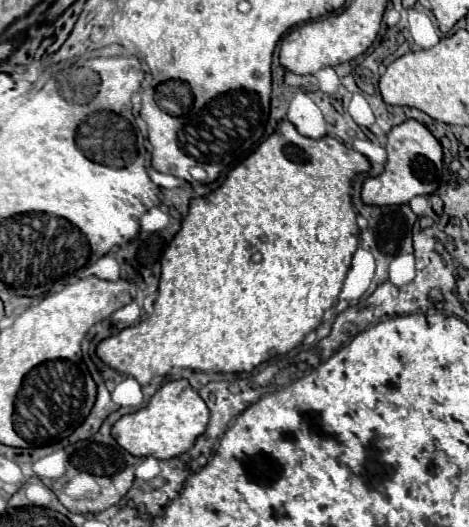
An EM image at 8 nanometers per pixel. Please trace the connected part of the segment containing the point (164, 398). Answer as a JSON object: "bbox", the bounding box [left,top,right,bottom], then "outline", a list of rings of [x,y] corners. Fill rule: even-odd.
{"bbox":[111,380,209,460],"outline":[[[173,380],[163,384],[145,408],[121,416],[115,422],[111,434],[133,456],[155,456],[159,460],[167,460],[187,452],[205,432],[207,422],[209,408],[203,398],[191,388],[187,380]]]}

